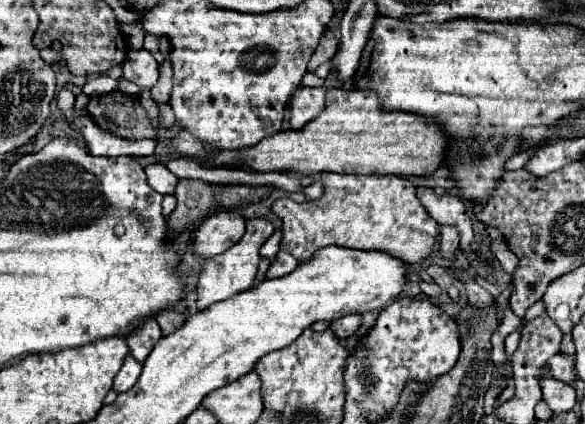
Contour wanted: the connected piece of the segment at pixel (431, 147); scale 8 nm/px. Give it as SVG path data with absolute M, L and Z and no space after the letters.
M329 89L327 91L327 107L325 111L313 119L303 131L281 131L275 137L263 139L255 147L247 147L241 151L221 151L217 155L207 155L201 143L181 131L179 139L173 139L173 147L181 153L189 155L205 155L215 165L235 163L243 159L253 171L285 171L285 173L353 173L353 175L433 175L443 163L445 153L449 149L449 137L445 129L423 117L413 113L393 111L383 113L383 103L373 91L343 91Z

